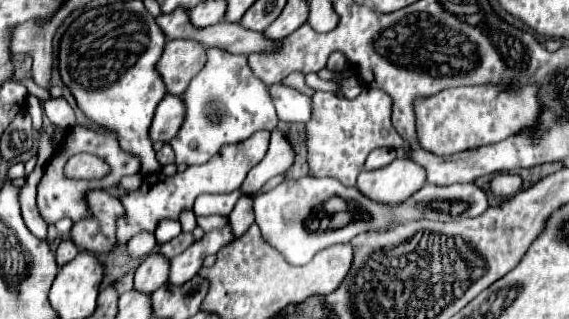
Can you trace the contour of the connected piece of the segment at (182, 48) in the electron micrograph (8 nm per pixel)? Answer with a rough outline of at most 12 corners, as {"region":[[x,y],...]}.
{"region":[[167,41],[157,73],[169,95],[187,89],[205,65],[205,47]]}

